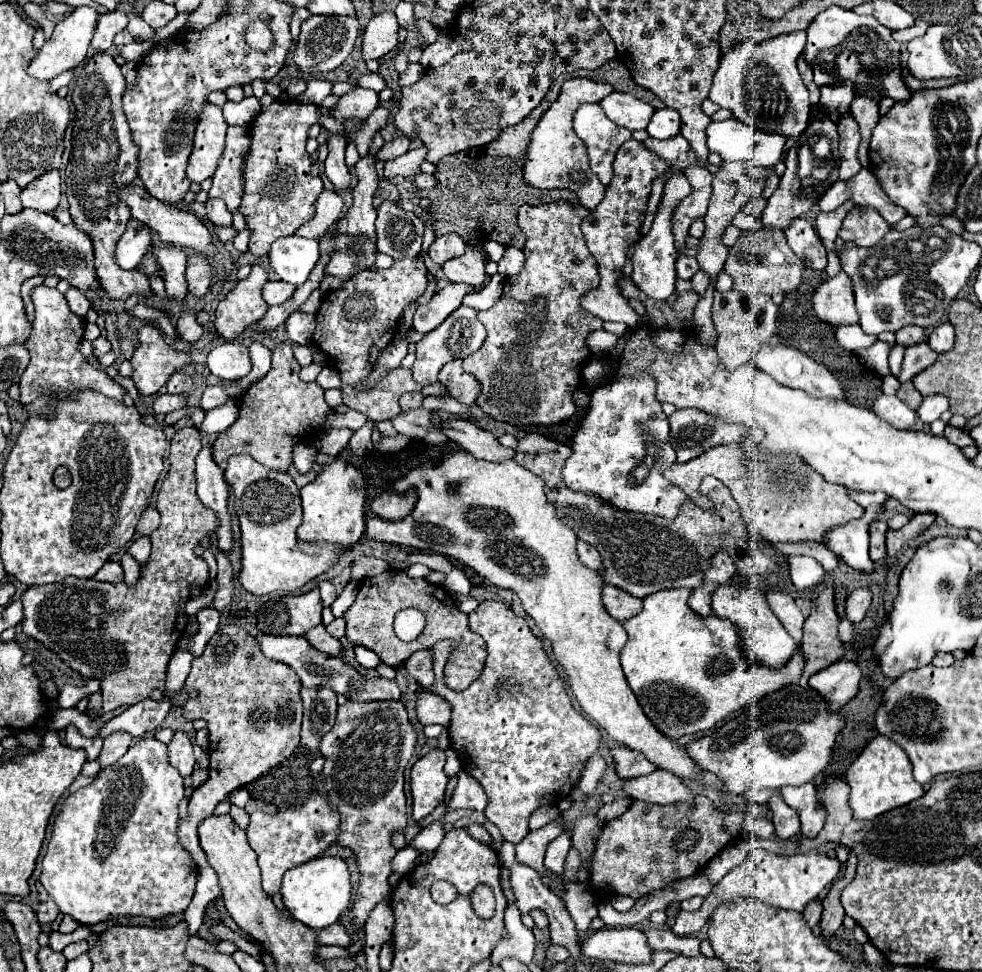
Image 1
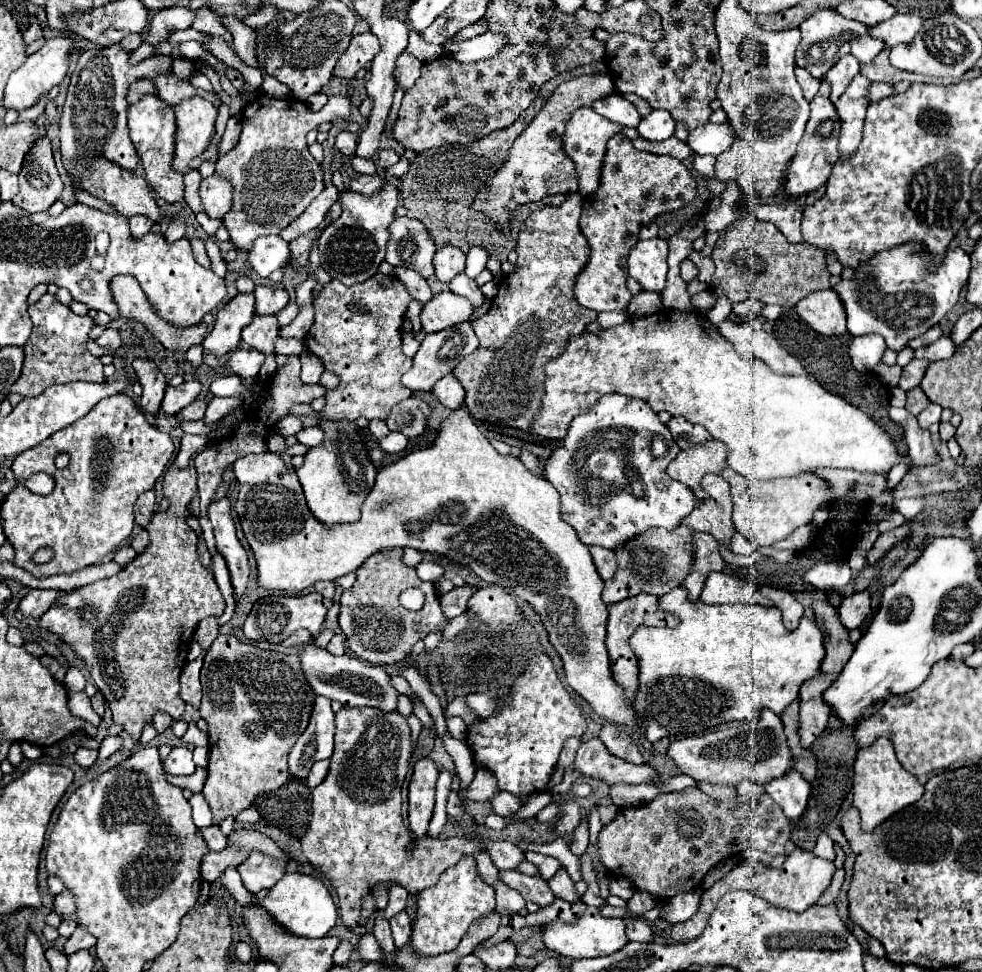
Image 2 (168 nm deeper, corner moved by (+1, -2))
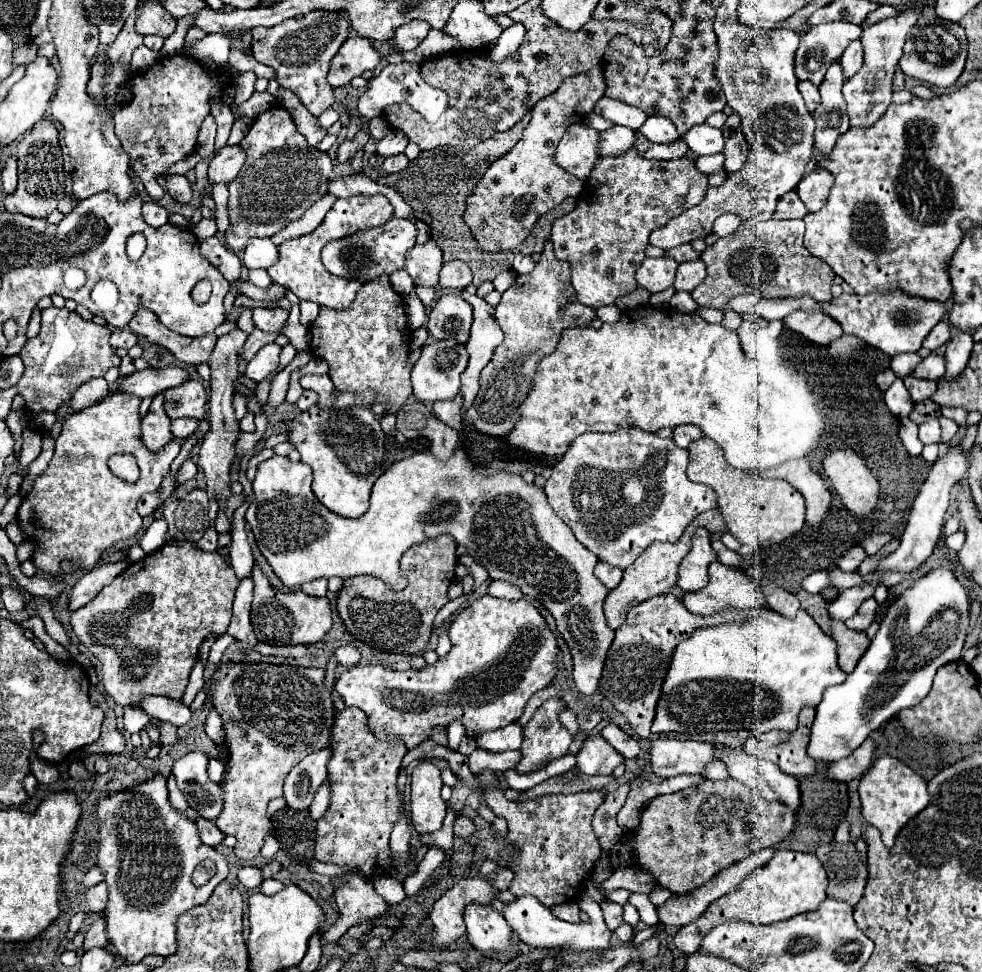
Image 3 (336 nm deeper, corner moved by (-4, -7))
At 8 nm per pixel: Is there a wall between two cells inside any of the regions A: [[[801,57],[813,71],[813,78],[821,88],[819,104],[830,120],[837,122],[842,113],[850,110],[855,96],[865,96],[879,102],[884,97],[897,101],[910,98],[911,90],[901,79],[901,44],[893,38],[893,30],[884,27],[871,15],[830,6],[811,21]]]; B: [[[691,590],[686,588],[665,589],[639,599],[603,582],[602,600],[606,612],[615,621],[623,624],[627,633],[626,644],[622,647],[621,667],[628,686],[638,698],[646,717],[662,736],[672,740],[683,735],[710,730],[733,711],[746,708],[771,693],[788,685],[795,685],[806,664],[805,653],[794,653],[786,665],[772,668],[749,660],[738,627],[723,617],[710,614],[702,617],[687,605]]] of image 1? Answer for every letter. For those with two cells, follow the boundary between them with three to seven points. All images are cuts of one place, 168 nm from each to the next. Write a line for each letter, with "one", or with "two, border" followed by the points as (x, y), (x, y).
A: two, border (821, 88), (825, 84), (833, 84), (849, 79), (853, 83), (855, 95)
B: two, border (643, 600), (641, 609), (622, 623)

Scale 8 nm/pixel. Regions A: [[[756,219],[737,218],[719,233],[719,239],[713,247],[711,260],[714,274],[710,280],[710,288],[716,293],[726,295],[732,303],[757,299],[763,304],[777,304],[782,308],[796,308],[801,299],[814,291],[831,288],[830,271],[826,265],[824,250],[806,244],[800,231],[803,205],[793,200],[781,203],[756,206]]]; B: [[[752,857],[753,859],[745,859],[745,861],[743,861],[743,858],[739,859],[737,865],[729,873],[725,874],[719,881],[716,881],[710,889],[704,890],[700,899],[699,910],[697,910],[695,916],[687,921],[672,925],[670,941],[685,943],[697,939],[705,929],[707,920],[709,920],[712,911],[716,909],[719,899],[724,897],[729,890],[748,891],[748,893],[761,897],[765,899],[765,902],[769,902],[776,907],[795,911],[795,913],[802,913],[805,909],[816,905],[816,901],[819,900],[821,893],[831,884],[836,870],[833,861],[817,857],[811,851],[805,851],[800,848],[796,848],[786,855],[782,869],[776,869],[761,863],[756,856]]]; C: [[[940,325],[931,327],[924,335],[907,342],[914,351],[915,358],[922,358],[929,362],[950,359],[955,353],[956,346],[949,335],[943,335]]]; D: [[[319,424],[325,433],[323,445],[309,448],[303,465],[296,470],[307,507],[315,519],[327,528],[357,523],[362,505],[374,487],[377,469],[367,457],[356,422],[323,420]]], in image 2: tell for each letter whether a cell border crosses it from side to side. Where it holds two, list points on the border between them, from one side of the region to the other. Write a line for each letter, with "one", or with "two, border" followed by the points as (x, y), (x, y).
A: two, border (756, 219), (772, 222), (792, 244), (805, 244)
B: one
C: two, border (942, 333), (933, 342), (915, 350)
D: one

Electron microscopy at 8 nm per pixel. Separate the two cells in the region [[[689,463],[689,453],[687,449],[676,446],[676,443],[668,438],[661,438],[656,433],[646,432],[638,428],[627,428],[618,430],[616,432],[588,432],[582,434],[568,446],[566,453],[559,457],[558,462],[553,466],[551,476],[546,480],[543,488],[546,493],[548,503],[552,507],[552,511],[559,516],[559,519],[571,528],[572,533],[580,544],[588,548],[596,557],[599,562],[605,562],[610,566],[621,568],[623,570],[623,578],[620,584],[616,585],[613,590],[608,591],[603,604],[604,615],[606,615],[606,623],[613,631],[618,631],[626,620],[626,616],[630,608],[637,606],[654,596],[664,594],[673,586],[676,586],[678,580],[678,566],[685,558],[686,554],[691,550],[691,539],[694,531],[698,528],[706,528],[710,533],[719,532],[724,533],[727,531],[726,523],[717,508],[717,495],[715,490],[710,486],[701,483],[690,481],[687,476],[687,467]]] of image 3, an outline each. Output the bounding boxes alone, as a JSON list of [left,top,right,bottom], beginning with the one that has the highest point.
[[543,427,717,570],[603,508,727,631]]

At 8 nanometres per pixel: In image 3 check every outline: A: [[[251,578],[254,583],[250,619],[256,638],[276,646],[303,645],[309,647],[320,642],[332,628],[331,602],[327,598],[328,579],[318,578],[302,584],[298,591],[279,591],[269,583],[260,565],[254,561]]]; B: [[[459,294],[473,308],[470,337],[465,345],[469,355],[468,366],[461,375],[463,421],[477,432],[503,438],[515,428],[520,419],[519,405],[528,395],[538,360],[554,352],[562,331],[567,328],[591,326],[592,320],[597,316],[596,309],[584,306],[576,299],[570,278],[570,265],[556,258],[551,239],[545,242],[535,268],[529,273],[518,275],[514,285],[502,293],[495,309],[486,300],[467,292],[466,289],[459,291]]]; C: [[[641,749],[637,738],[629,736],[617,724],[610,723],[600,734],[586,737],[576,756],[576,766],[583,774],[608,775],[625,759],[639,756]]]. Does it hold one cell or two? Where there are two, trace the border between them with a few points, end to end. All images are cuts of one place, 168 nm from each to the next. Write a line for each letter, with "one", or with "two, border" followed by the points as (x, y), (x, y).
A: two, border (300, 590), (313, 596), (326, 596)
B: two, border (495, 309), (493, 315), (503, 333), (503, 339), (481, 369), (477, 394), (464, 414)
C: two, border (601, 734), (612, 747), (624, 759)

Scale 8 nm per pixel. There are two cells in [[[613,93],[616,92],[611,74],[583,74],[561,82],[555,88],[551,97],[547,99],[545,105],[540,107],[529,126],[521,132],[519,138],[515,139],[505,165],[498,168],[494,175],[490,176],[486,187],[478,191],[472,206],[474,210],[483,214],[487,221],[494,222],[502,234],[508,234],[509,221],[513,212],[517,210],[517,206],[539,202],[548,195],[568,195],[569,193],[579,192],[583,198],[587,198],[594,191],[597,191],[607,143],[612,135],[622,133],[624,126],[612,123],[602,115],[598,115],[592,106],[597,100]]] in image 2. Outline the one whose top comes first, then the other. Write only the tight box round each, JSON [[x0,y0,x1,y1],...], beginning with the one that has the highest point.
[[472,74,616,234],[563,106,624,198]]

